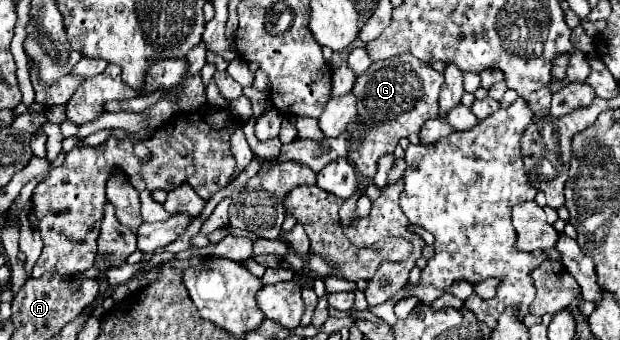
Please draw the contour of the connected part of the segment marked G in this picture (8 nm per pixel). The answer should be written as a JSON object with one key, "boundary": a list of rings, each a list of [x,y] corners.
{"boundary":[[[403,54],[389,60],[379,60],[361,74],[353,86],[353,92],[359,100],[359,122],[355,130],[341,134],[337,138],[325,138],[323,142],[313,140],[293,140],[283,146],[283,162],[295,160],[307,164],[311,170],[319,172],[327,162],[335,158],[347,158],[357,166],[357,172],[365,178],[375,176],[377,160],[393,152],[401,138],[409,134],[419,134],[421,126],[429,118],[439,114],[439,92],[443,86],[443,74],[433,70],[429,64],[419,62],[411,54]]]}

